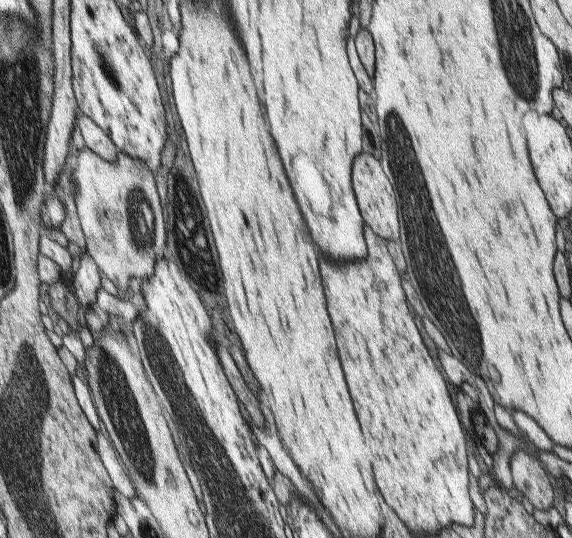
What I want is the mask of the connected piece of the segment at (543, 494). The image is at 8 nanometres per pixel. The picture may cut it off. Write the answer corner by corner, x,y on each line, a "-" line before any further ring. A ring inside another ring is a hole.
518,450
510,457
510,472
513,487
529,500
535,510
545,511
552,507
553,489
538,461

